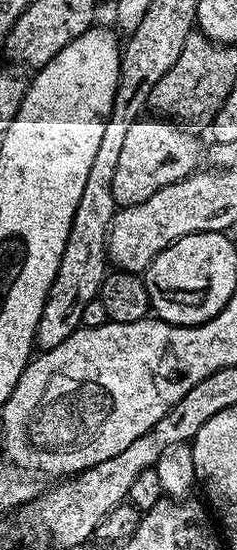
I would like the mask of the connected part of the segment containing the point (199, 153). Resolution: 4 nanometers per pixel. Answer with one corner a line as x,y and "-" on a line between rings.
143,117
136,120
132,129
128,129
120,158
116,164
116,174
112,176
112,197
119,208
140,205
140,201
148,201
152,193
160,193
164,185
179,183
199,170
200,160
204,155
203,144
198,144
198,139
193,130
179,125
165,117

